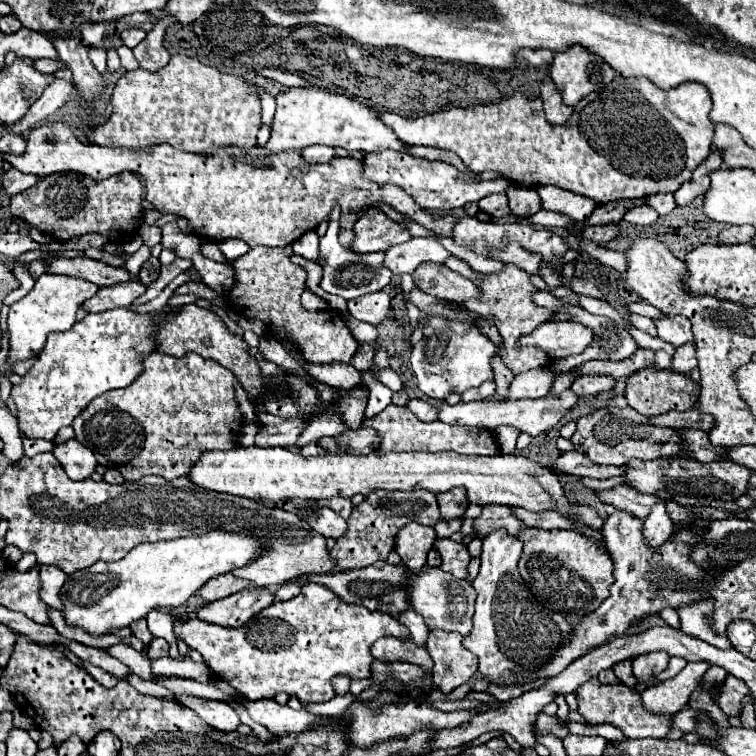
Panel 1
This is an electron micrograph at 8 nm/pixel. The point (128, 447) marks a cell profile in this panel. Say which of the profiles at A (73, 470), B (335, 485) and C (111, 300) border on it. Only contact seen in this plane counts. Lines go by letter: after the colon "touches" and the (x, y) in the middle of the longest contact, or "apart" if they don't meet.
A: touches (88, 448)
B: touches (209, 450)
C: apart

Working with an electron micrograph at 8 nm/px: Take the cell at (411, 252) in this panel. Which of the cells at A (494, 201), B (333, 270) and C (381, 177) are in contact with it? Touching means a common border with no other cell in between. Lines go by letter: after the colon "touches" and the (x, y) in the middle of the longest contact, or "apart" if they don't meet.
A: apart
B: touches (386, 266)
C: apart

